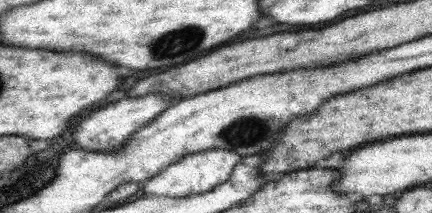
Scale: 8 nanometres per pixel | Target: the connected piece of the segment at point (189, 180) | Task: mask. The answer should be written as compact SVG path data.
M204 150L199 153L187 155L187 162L185 158L181 158L179 162L173 162L171 166L163 169L163 172L157 173L155 178L147 180L143 184L143 192L149 192L145 195L155 195L160 197L187 197L189 194L203 194L214 188L214 186L221 185L225 182L231 174L232 169L238 164L242 156L235 154L230 150Z

